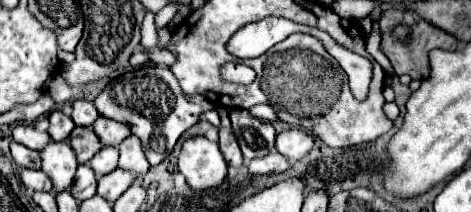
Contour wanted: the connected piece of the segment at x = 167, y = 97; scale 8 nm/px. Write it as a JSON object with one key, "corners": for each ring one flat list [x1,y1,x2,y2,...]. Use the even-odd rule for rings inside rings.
{"corners":[[142,66,138,70,114,78,94,100,94,106,102,116,130,126,132,134,136,134,142,140,142,148,150,166,156,166,164,158,168,158,180,134,194,126,200,120,202,112,214,108,206,98,198,94,194,98,182,94,182,88,178,86,174,74,168,68,160,66]]}

